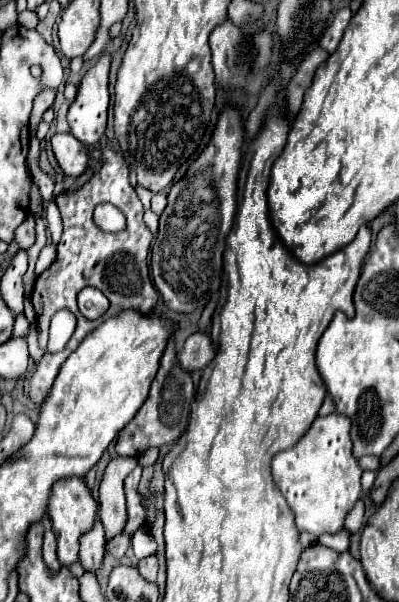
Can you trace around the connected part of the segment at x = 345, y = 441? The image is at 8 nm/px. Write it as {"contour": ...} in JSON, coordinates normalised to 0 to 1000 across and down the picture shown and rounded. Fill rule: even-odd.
{"contour":[[[855,686],[794,693],[764,726],[734,746],[704,749],[684,759],[684,796],[729,842],[749,882],[774,882],[789,892],[855,882],[870,852],[905,822],[910,782],[880,752],[885,739],[875,726],[875,706],[880,699],[870,699],[870,693]]]}

